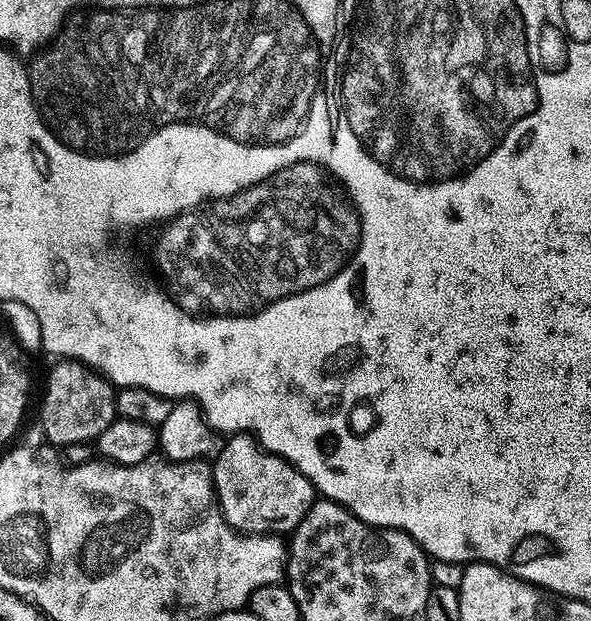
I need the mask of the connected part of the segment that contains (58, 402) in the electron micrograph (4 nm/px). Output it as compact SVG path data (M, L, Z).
M60 359L48 373L44 402L40 405L40 425L56 445L67 447L83 441L92 443L110 423L117 420L116 394L111 381L79 361Z

